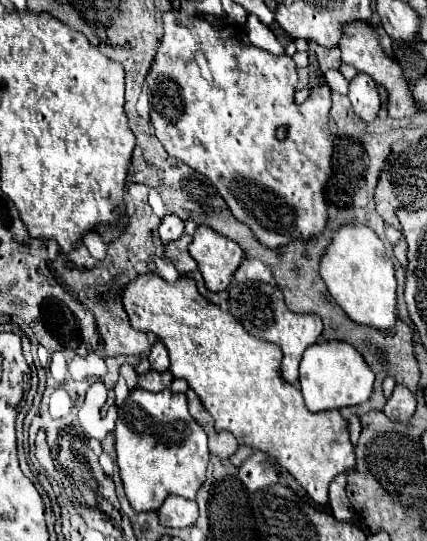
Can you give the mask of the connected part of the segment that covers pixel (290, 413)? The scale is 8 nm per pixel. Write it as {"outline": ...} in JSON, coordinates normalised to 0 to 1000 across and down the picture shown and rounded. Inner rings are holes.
{"outline":[[[361,505],[323,508],[286,534],[286,564],[309,608],[337,616],[356,612],[384,634],[398,656],[398,689],[440,704],[445,719],[454,719],[473,749],[482,749],[482,760],[501,771],[506,797],[539,797],[562,823],[628,837],[693,882],[740,930],[768,930],[768,896],[778,885],[829,863],[829,826],[815,808],[815,782],[792,760],[731,763],[717,756],[703,719],[665,704],[656,693],[660,649],[651,638],[581,619],[534,575],[482,556],[445,512],[422,512],[412,523],[393,523]]]}

